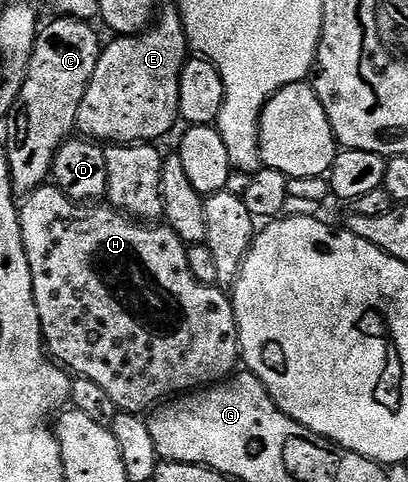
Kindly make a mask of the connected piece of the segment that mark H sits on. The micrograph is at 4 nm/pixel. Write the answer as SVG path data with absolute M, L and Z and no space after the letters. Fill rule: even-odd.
M45 183L38 186L35 191L27 194L23 198L22 204L19 206L20 210L20 230L22 231L22 243L26 247L26 259L30 263L30 275L32 276L32 282L34 283L34 299L38 303L38 319L42 323L42 335L44 336L44 344L47 352L51 354L53 358L65 370L71 371L76 377L85 377L91 379L94 383L98 383L98 387L103 387L105 391L110 395L110 399L114 399L117 410L121 413L135 413L137 415L144 415L149 412L153 407L159 406L161 403L177 396L193 391L199 391L208 388L209 385L218 385L222 381L228 380L237 372L238 362L241 360L240 356L240 336L238 335L238 327L236 326L236 312L232 310L231 296L223 288L216 285L204 285L194 275L194 271L190 271L190 259L188 258L188 246L185 245L184 240L179 237L176 232L170 228L165 227L163 224L148 224L141 223L128 216L127 213L120 212L119 209L112 208L108 203L81 203L78 201L71 201L67 195L65 195L61 189L57 189L55 184Z

